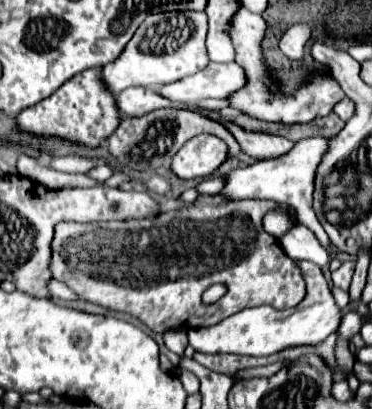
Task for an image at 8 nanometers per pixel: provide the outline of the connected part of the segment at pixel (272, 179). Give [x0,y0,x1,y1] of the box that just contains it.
[221,138,329,248]

